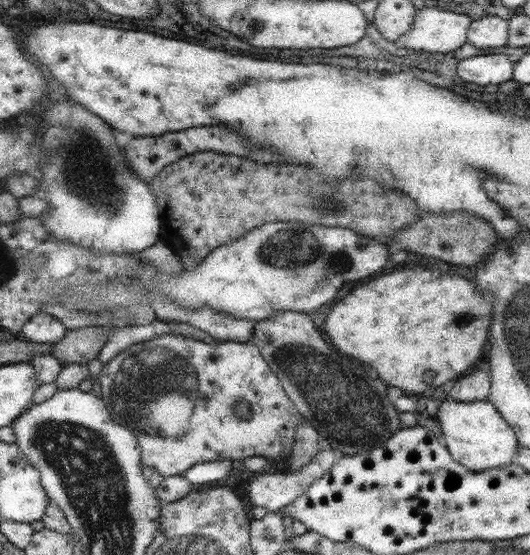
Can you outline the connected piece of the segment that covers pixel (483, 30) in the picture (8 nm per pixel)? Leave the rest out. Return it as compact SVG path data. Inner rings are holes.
M499 16L473 20L468 40L474 48L501 48L509 42L509 21Z

